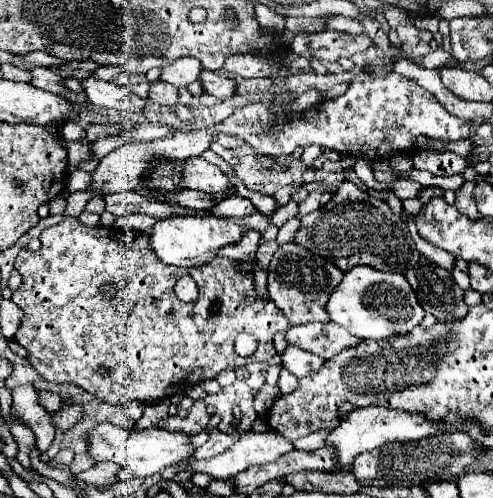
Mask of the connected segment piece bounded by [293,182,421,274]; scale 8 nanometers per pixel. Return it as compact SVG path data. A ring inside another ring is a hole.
M341 182L333 198L319 210L301 218L301 228L297 230L293 242L305 246L313 254L329 258L343 272L351 266L367 264L381 272L405 272L415 266L419 256L413 238L403 220L395 218L387 202L369 196L353 182Z

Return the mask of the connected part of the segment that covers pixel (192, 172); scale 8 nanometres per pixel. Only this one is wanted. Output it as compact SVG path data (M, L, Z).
M201 156L183 162L183 172L185 178L181 182L181 188L203 190L207 194L235 194L235 186L231 184L229 176L225 176L225 172Z

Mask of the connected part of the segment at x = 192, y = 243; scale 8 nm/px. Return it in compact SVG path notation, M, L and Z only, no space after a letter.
M173 216L159 220L149 230L149 246L157 254L157 258L165 264L189 268L189 266L201 266L215 258L217 250L225 244L237 242L241 238L241 230L231 220L221 220L215 216L207 218L193 218L193 216Z

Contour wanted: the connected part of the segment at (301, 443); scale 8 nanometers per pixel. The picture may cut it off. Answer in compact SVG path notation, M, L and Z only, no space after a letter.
M317 432L317 434L305 436L305 438L301 438L301 440L295 440L295 442L293 442L293 448L295 448L295 450L303 450L303 452L307 452L307 450L317 450L317 448L321 448L321 446L325 444L327 434L329 434L329 432Z

